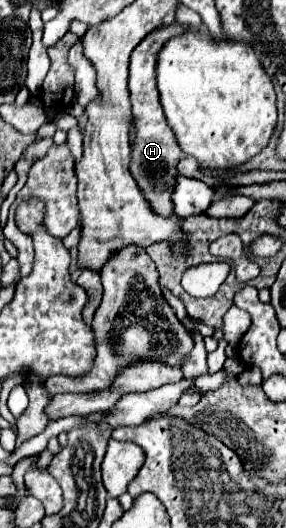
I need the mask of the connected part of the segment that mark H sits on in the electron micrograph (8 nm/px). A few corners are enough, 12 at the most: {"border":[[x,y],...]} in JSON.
{"border":[[169,25],[131,53],[129,171],[157,215],[173,215],[183,151],[165,121],[155,59]]}

